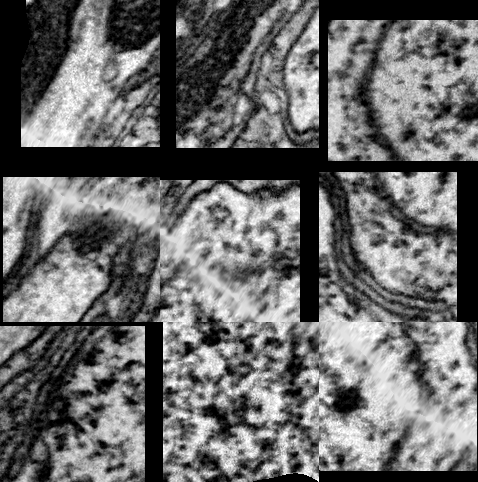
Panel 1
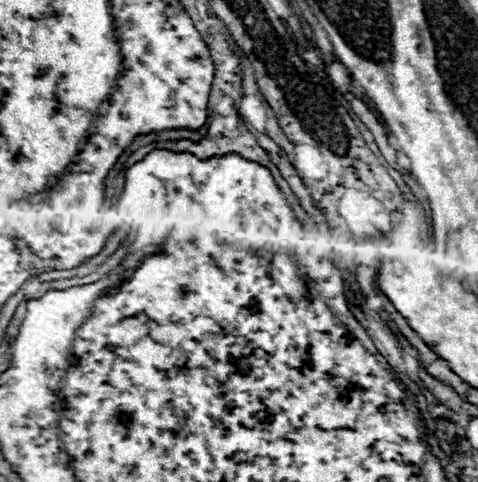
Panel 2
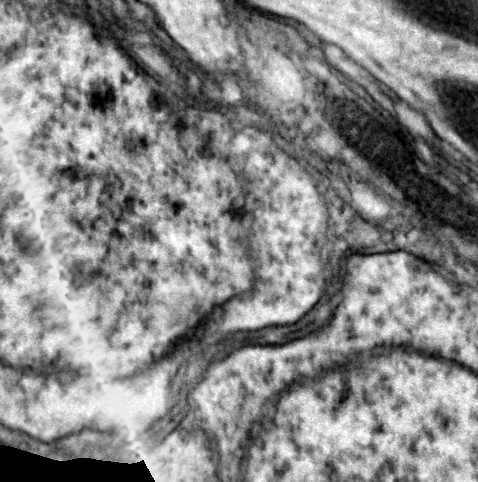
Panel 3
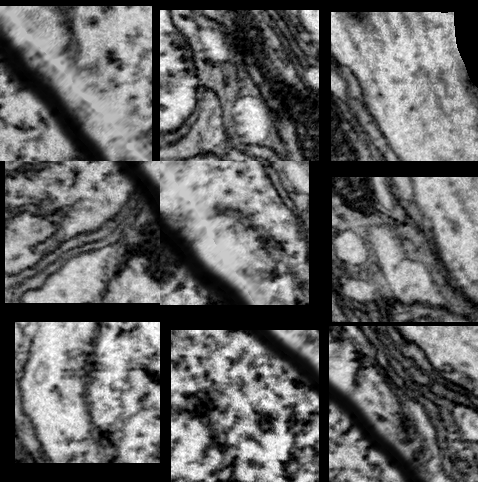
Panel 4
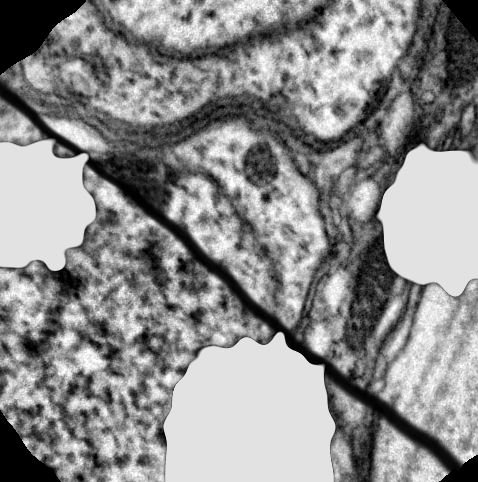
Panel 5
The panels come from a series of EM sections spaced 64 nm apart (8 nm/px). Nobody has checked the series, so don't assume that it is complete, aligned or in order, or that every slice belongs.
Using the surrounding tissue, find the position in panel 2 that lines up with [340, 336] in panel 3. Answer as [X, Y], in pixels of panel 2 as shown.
[121, 121]

